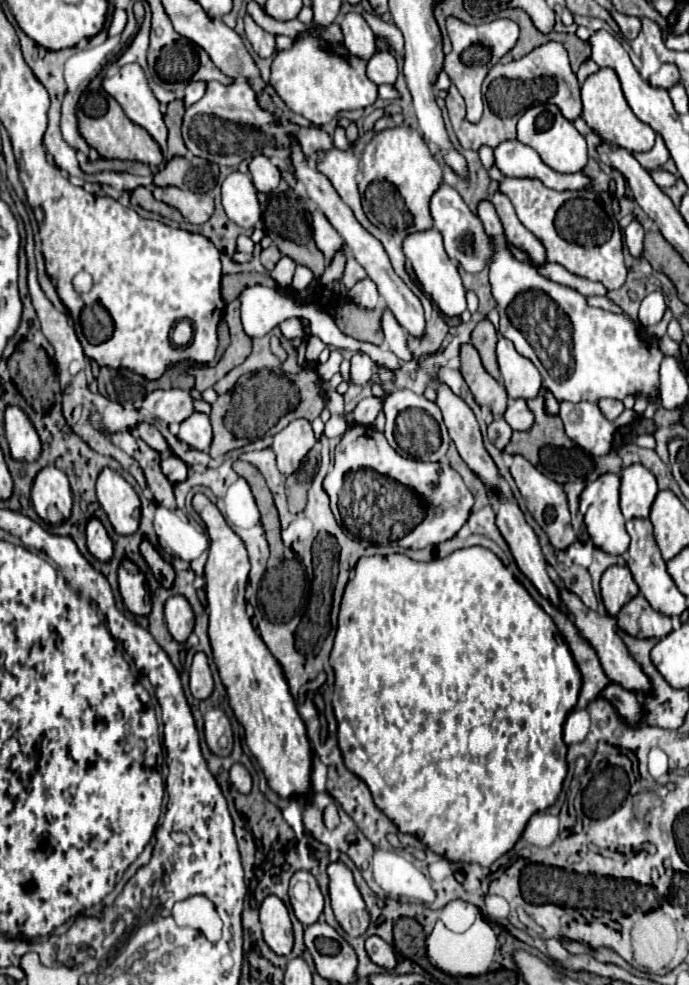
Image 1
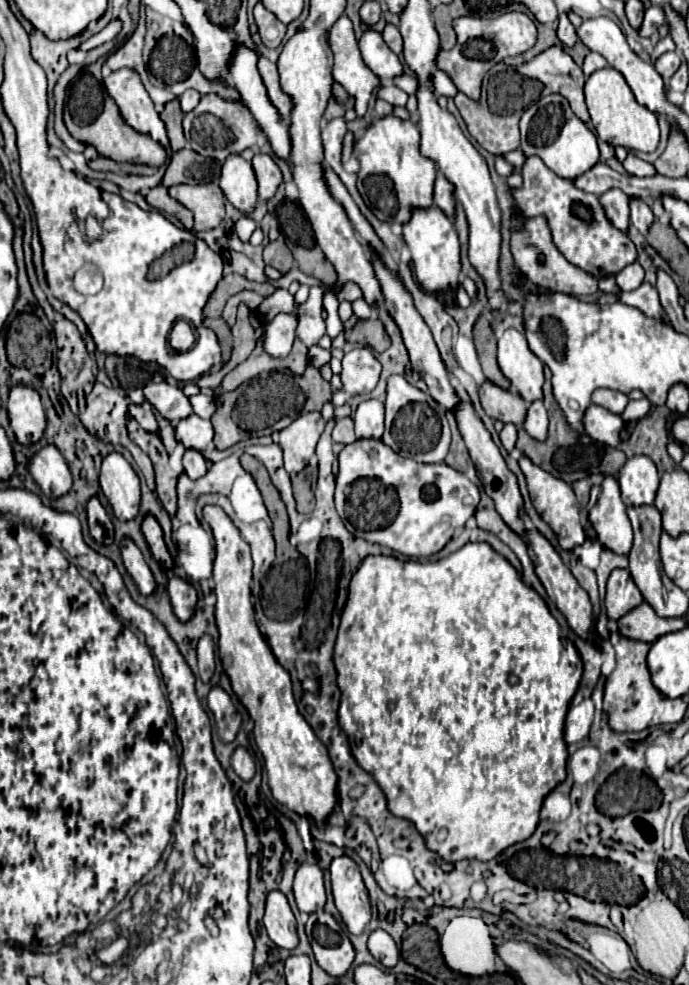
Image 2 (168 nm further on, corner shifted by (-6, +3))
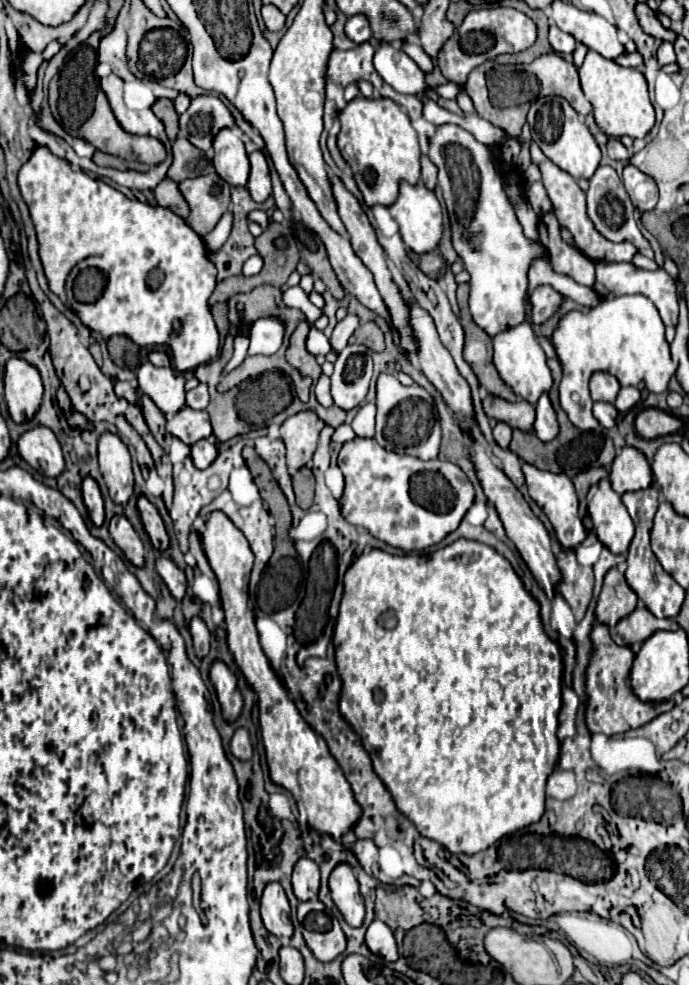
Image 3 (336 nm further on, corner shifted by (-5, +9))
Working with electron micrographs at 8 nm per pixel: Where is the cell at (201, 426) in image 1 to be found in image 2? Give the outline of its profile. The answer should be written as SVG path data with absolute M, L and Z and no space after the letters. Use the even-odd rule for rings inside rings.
M190 414L188 418L180 420L180 424L174 428L174 436L178 442L184 444L184 448L204 450L212 442L212 436L214 436L212 422L196 414Z

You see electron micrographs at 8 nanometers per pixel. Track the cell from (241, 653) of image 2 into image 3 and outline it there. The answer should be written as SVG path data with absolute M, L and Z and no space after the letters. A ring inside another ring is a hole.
M215 510L205 522L201 542L203 542L205 556L219 582L219 596L225 614L229 652L233 654L235 664L243 672L249 688L257 694L259 726L261 726L269 776L273 784L291 792L298 810L307 810L304 816L308 817L310 828L339 840L357 822L357 818L361 816L361 808L355 802L353 790L345 780L343 770L331 756L325 740L301 718L299 710L289 698L287 688L271 668L269 658L265 656L259 644L255 618L247 606L249 574L255 560L255 556L251 556L247 538L243 536L243 532L239 532L239 528L235 528L235 524L231 524L231 520L227 520L227 514Z

